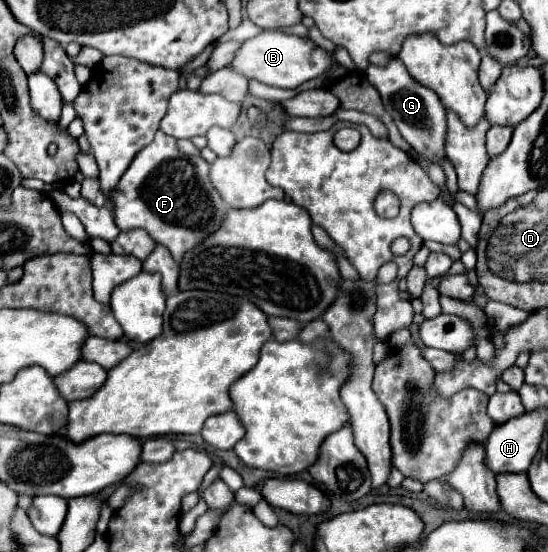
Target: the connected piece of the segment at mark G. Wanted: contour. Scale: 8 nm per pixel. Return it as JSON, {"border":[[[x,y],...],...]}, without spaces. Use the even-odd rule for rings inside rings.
{"border":[[[391,57],[385,65],[369,65],[365,71],[369,83],[373,83],[373,87],[377,87],[385,109],[389,111],[389,115],[393,117],[395,125],[399,127],[401,135],[405,141],[409,141],[413,145],[413,149],[417,153],[421,153],[423,157],[431,159],[433,163],[439,163],[439,159],[445,157],[445,131],[447,131],[447,117],[445,117],[445,107],[441,103],[441,99],[437,97],[435,91],[431,91],[429,87],[423,87],[421,83],[417,83],[409,71],[405,69],[405,65],[401,63],[399,57]]]}

